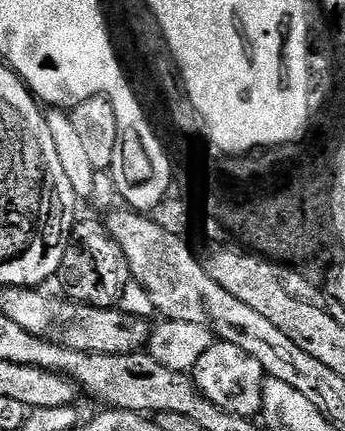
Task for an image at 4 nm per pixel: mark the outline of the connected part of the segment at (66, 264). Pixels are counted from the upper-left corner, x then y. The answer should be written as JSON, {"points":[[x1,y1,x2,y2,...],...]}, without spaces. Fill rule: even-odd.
{"points":[[78,221,73,227,69,247,59,271,59,283,65,289,64,297,83,306,111,310,123,296,126,281,125,257,122,256,117,241,110,236,106,223]]}

